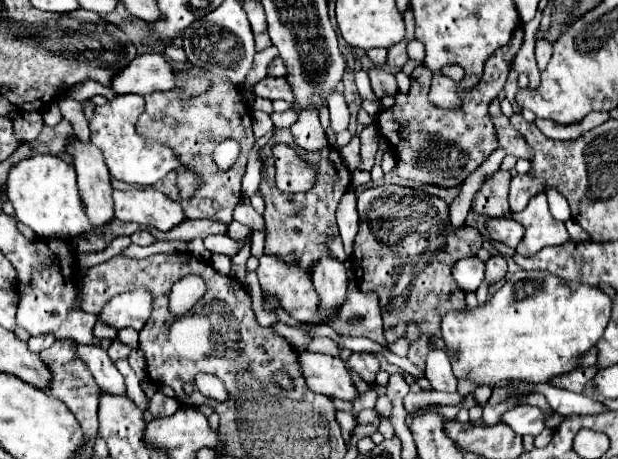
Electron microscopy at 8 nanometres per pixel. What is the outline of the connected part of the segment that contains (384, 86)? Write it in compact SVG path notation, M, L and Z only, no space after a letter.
M373 67L373 69L369 71L369 79L371 79L371 89L373 89L373 93L377 95L377 99L383 99L385 95L397 95L397 93L399 93L395 75L393 75L391 71Z

